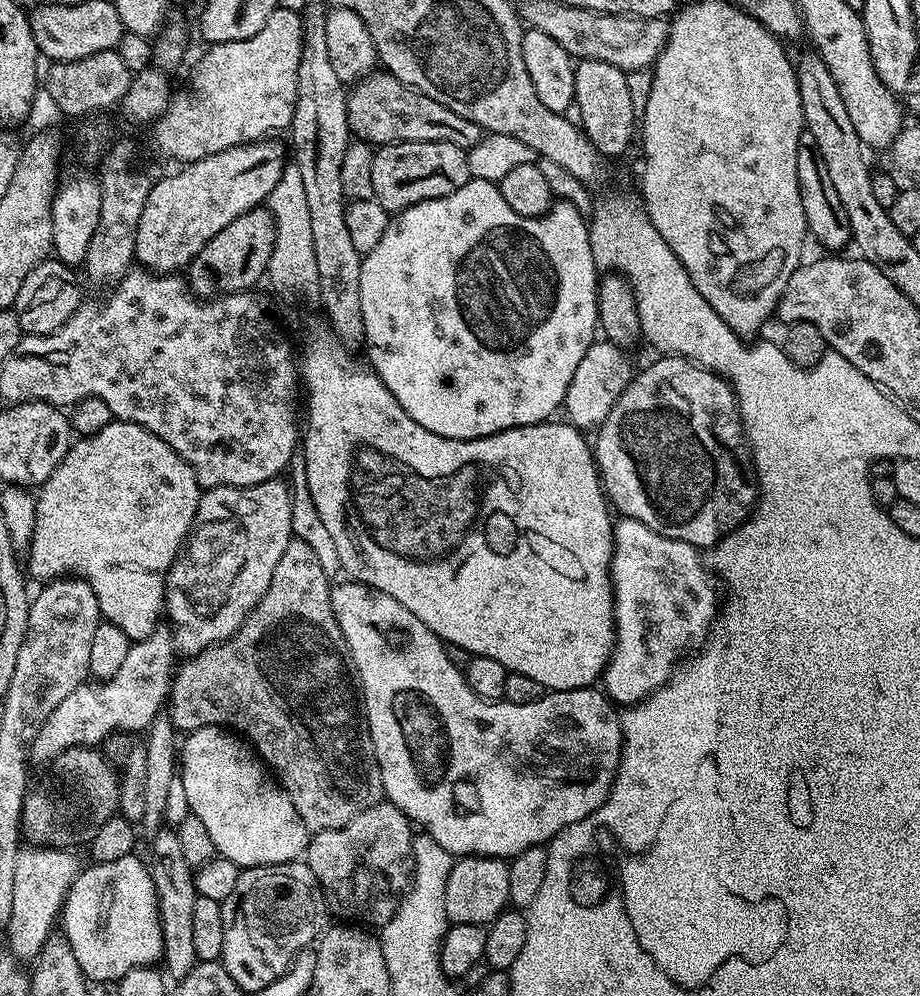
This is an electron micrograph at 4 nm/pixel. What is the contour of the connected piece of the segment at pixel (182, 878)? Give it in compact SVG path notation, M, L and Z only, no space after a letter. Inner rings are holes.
M161 827L160 831L151 837L150 844L152 844L150 871L152 881L156 887L156 897L160 907L160 921L162 922L162 936L164 938L162 964L165 964L163 967L169 977L179 978L190 974L190 970L198 962L194 954L196 877L193 865L188 864L185 855L182 854L182 846L178 842L178 834L171 827Z

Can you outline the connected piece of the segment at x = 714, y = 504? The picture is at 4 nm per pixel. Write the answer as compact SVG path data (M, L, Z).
M664 354L653 362L649 368L644 368L633 375L632 380L626 386L626 390L614 402L610 414L600 423L598 431L595 433L594 455L596 467L600 469L600 483L604 486L604 495L608 497L609 505L621 517L629 516L662 534L666 538L681 540L687 544L692 544L701 550L711 550L720 539L728 532L744 523L752 514L752 509L756 507L758 499L758 488L754 483L753 473L746 463L746 441L744 438L744 423L740 420L740 408L736 405L736 395L732 385L723 380L718 373L703 368L701 364L696 364L693 360L688 360L685 356L675 354Z

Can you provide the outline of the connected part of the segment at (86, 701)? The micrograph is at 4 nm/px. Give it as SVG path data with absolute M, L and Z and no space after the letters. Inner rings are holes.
M161 626L150 638L135 641L113 677L80 684L70 690L70 694L66 694L62 702L58 702L58 706L50 714L50 718L46 718L34 738L31 759L50 762L55 756L71 748L100 746L111 732L143 733L151 729L157 716L165 711L177 660L174 636L167 627Z

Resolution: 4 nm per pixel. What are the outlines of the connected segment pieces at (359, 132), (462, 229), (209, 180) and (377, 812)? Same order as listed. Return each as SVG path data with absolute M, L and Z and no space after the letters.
M387 70L373 71L371 76L364 77L348 92L348 126L351 135L357 141L367 142L373 146L381 144L397 144L398 142L454 142L454 146L469 150L482 139L482 130L474 122L462 118L462 114L454 114L442 102L434 102L417 88L411 88L398 78L391 76Z
M473 178L468 179L466 186L454 190L454 194L446 194L442 198L430 198L426 202L418 202L414 206L403 208L401 212L395 213L385 223L384 233L378 242L378 246L374 246L374 250L363 253L362 256L362 322L364 323L364 340L366 344L369 344L366 360L372 371L378 374L378 378L382 378L386 390L390 390L390 394L394 394L394 398L398 398L398 406L402 406L402 410L406 410L406 414L410 414L410 418L414 418L414 422L418 422L418 426L430 430L434 434L442 434L442 438L477 440L478 438L486 438L487 436L504 432L507 428L521 428L531 424L543 424L551 421L555 417L552 416L555 412L559 413L561 411L566 398L566 390L570 390L570 378L574 378L574 370L578 370L578 362L582 362L582 358L586 358L586 350L598 336L598 321L600 318L598 306L596 305L598 269L594 262L592 247L590 246L588 225L589 221L586 219L586 216L583 216L568 200L562 201L561 204L560 201L553 203L552 207L548 211L543 212L541 216L523 216L518 214L508 205L506 198L502 198L500 189L495 183Z
M265 138L252 144L239 144L177 167L177 172L157 179L146 198L146 206L142 206L142 218L138 218L135 263L157 274L179 273L187 269L198 250L218 230L226 230L234 218L251 208L261 207L286 169L284 148L274 141Z
M387 802L375 804L338 830L315 833L308 841L306 863L324 891L329 913L372 930L390 922L412 882L413 835L412 821Z

